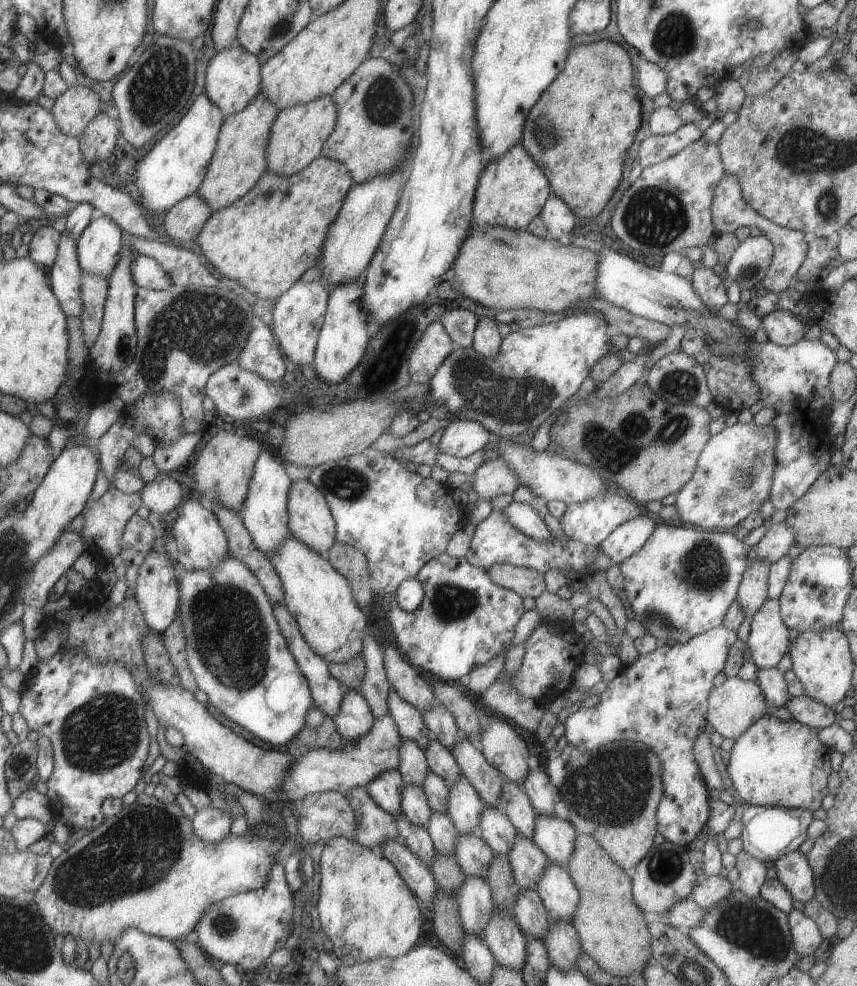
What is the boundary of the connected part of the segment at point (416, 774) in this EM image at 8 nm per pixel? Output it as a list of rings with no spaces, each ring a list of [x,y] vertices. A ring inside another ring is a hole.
[[[402,739],[399,747],[399,766],[397,772],[405,785],[418,786],[423,788],[423,780],[429,772],[424,751],[415,742]]]

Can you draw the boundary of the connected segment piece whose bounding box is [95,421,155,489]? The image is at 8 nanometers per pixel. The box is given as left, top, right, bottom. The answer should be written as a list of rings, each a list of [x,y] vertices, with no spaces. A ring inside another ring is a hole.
[[[115,421],[109,429],[95,440],[99,452],[100,475],[105,476],[109,488],[114,488],[111,478],[122,465],[122,456],[126,448],[138,447],[141,456],[152,456],[155,450],[155,442],[147,434],[137,434],[133,428],[123,426],[121,422]]]

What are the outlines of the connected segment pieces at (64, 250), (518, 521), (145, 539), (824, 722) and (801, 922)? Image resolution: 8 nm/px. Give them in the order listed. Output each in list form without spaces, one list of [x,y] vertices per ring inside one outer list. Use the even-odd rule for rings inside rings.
[[[58,224],[56,226],[59,227],[60,237],[49,272],[51,288],[65,316],[81,316],[81,268],[75,254],[76,238],[71,238]]]
[[[512,501],[501,512],[513,528],[526,534],[529,538],[534,538],[539,542],[551,540],[550,530],[531,506]]]
[[[133,514],[125,524],[123,536],[121,536],[121,542],[119,542],[119,546],[121,546],[119,555],[125,566],[124,578],[128,583],[125,597],[135,598],[137,570],[139,570],[145,555],[151,550],[157,533],[158,530],[137,514]]]
[[[797,696],[797,698],[790,697],[789,702],[784,707],[791,718],[795,719],[799,724],[821,730],[827,728],[835,722],[835,713],[827,706],[823,706],[816,700],[811,700],[808,696]]]
[[[791,909],[786,917],[795,952],[800,958],[812,955],[822,941],[821,933],[815,922],[807,918],[803,911],[797,909]]]

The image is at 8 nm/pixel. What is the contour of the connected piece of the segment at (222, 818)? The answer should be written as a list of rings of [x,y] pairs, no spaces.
[[[212,805],[195,810],[191,818],[191,830],[195,836],[199,836],[203,842],[211,844],[221,842],[230,833],[232,815],[215,809]]]

